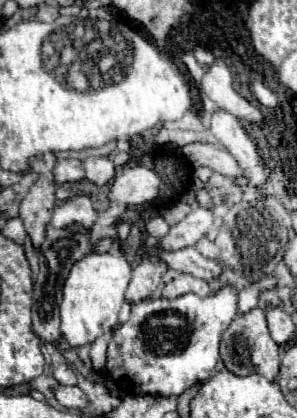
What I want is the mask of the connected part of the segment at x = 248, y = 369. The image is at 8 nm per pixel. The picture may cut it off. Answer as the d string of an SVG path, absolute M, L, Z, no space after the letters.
M254 308L248 314L238 316L228 326L228 330L222 334L222 340L220 340L220 356L224 360L224 366L236 376L260 374L270 382L278 378L278 368L280 368L278 344L270 338L270 332L266 328L266 316L262 308Z

